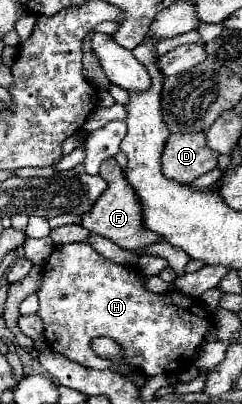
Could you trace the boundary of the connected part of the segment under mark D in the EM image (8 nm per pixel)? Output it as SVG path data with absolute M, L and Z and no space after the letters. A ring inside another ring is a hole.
M171 135L163 151L163 173L183 185L217 167L219 153L211 151L201 135Z

